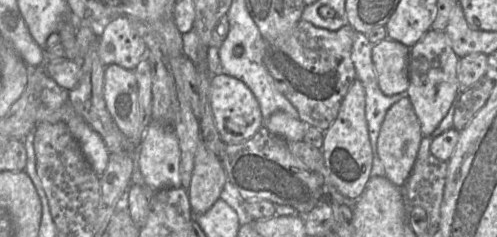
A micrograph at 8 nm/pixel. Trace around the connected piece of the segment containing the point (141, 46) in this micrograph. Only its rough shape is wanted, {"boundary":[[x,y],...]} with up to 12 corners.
{"boundary":[[128,17],[91,24],[104,66],[134,70],[148,48]]}

